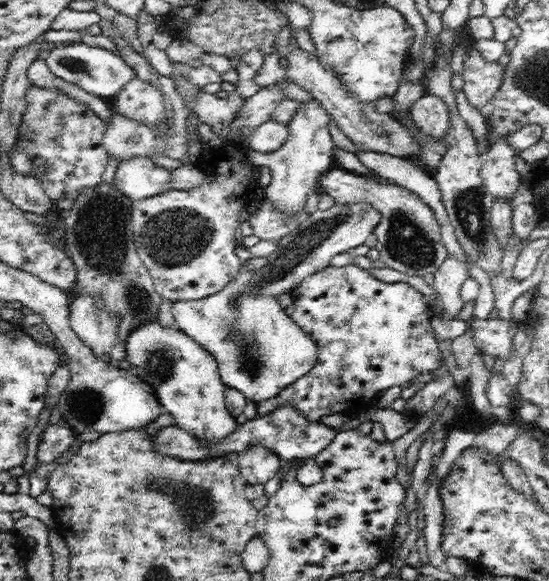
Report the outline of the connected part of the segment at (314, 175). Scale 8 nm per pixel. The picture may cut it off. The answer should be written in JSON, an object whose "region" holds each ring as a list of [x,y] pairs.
{"region":[[[307,96],[297,100],[297,109],[290,119],[287,129],[288,136],[285,145],[273,155],[260,155],[252,148],[243,150],[243,157],[257,169],[272,170],[270,186],[265,189],[269,198],[279,209],[297,211],[307,197],[317,190],[317,179],[336,166],[333,156],[334,138],[330,131],[332,122],[330,113],[314,97]]]}

